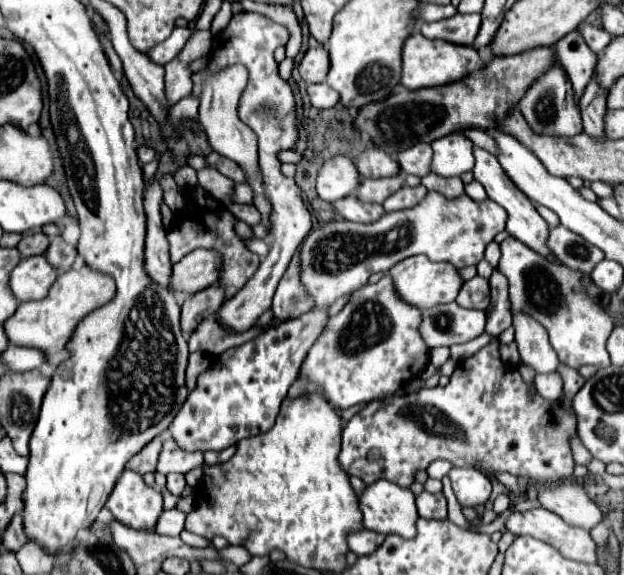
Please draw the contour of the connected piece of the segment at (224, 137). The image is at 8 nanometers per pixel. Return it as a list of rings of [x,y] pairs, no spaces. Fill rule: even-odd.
[[[227,66],[223,70],[217,70],[213,74],[207,74],[203,80],[203,90],[201,90],[201,104],[199,104],[199,124],[203,126],[209,144],[213,146],[215,152],[219,152],[221,156],[227,156],[231,160],[235,160],[247,174],[247,182],[251,184],[253,192],[255,192],[255,206],[263,216],[263,224],[269,226],[269,214],[271,214],[271,206],[267,206],[267,198],[263,196],[263,184],[259,178],[259,166],[257,166],[257,138],[255,134],[239,120],[237,116],[237,102],[241,92],[247,86],[247,68],[245,66]]]

